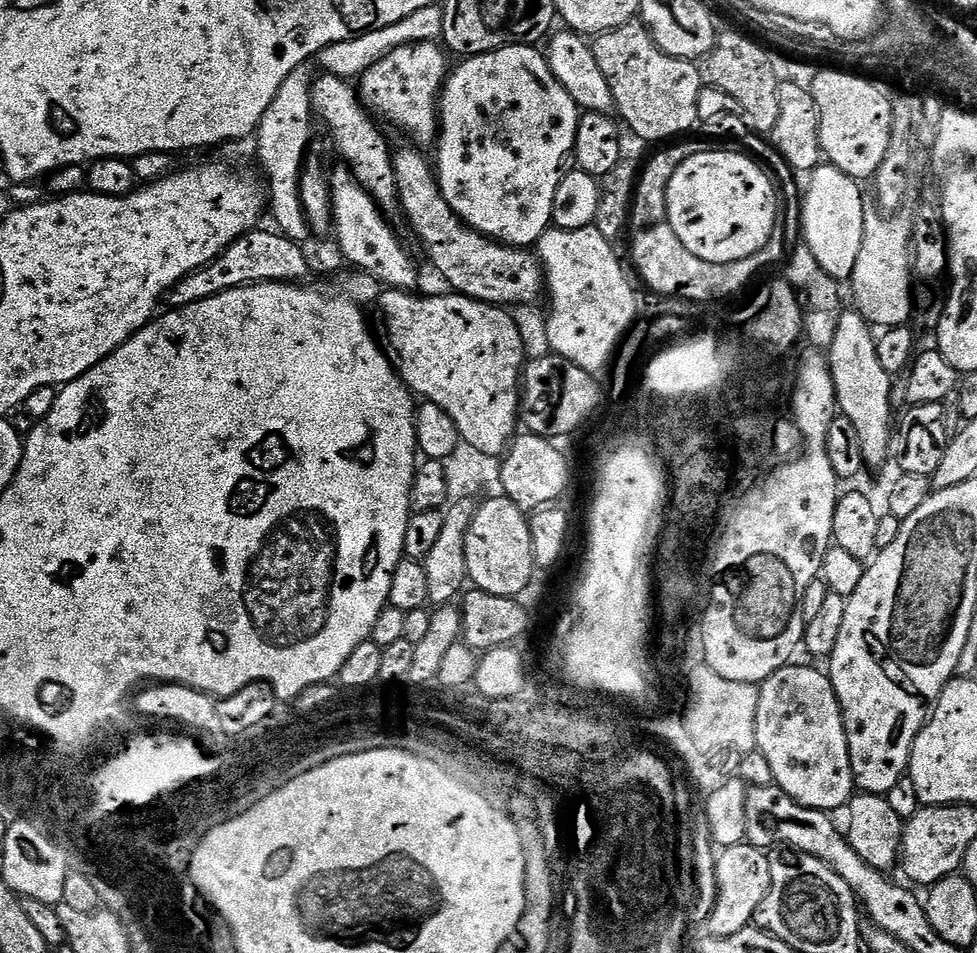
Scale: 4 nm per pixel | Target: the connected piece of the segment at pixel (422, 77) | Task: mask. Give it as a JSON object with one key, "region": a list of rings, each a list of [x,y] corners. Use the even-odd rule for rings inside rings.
{"region":[[[429,42],[426,44],[407,44],[398,46],[392,52],[387,52],[374,66],[370,66],[363,75],[359,77],[358,96],[364,108],[373,117],[381,121],[389,120],[396,128],[401,128],[412,140],[420,144],[431,145],[438,136],[438,101],[444,87],[444,81],[450,75],[449,57],[445,49],[439,43]]]}

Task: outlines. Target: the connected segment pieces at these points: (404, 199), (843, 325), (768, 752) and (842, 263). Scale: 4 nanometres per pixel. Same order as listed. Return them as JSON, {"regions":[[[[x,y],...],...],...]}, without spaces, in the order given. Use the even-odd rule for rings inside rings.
{"regions":[[[[404,148],[392,157],[398,182],[399,207],[404,208],[418,239],[424,243],[436,272],[449,284],[453,293],[469,296],[483,304],[513,306],[532,304],[545,291],[545,275],[541,263],[531,251],[509,248],[475,232],[450,210],[446,198],[440,193],[433,165],[416,152]]],[[[856,310],[841,311],[832,336],[832,349],[827,349],[828,365],[832,368],[832,381],[836,391],[839,415],[850,418],[858,432],[858,446],[869,469],[889,463],[892,446],[892,382],[893,377],[878,362],[877,337],[867,320]],[[873,333],[873,334],[872,334]]],[[[787,664],[759,685],[755,718],[757,751],[766,757],[776,786],[800,805],[820,811],[843,809],[855,791],[844,716],[831,677],[808,666]]],[[[827,162],[813,169],[807,180],[808,189],[804,192],[804,205],[800,208],[800,236],[826,274],[836,282],[847,281],[862,249],[865,193],[857,181]]]]}

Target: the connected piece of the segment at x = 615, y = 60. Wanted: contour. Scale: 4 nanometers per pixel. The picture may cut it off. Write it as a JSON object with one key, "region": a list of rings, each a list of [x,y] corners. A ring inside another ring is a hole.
{"region":[[[639,19],[631,20],[629,24],[623,24],[621,28],[615,28],[609,32],[601,32],[599,36],[595,37],[591,41],[592,53],[594,58],[598,62],[598,70],[602,70],[602,74],[606,76],[606,82],[610,86],[610,94],[614,98],[616,103],[615,111],[620,112],[619,119],[623,121],[626,125],[628,123],[628,128],[637,136],[640,140],[664,140],[660,142],[668,142],[673,138],[683,137],[685,134],[691,133],[688,132],[691,130],[695,124],[698,124],[700,120],[700,115],[698,114],[698,98],[700,97],[700,90],[702,87],[702,72],[699,67],[693,61],[690,60],[679,60],[674,58],[670,54],[666,54],[656,43],[652,41],[652,35],[649,34],[648,29],[644,27],[643,23]]]}

